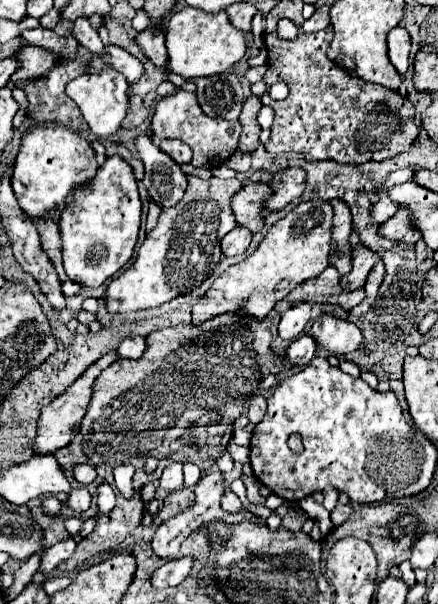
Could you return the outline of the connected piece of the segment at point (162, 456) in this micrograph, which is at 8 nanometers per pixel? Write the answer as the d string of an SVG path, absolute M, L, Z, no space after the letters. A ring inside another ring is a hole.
M230 312L230 314L214 316L212 320L206 320L202 324L192 324L192 322L176 324L176 326L152 332L150 336L146 336L146 350L138 360L120 358L118 352L114 350L104 354L74 382L74 386L70 386L60 398L56 398L56 402L50 402L48 406L44 406L38 420L38 436L34 440L36 452L54 452L56 458L60 458L60 464L64 464L66 468L70 464L90 464L94 470L98 470L96 482L100 484L106 478L112 486L114 486L114 480L112 480L114 468L118 464L132 464L136 468L136 474L134 474L136 490L140 490L146 482L156 480L160 472L172 462L196 460L196 464L202 466L204 458L200 452L188 452L188 454L170 452L168 444L176 436L174 432L182 434L188 428L188 422L198 420L202 414L210 410L222 412L220 424L234 424L234 420L242 414L246 402L250 402L254 392L258 390L260 380L266 378L268 374L278 374L284 366L284 356L282 356L282 362L276 362L276 352L272 352L270 348L270 342L278 336L276 326L278 326L278 316L256 320L242 312ZM148 458L158 460L158 468L152 472L152 476L144 472L144 462Z

